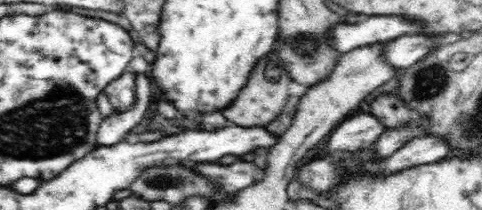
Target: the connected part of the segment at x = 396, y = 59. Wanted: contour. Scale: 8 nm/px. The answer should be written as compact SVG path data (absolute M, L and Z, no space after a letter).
M427 34L401 35L384 42L382 58L397 69L407 68L421 60L427 50L439 44L443 44L442 37L434 38Z

